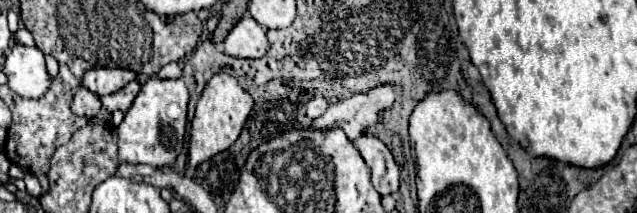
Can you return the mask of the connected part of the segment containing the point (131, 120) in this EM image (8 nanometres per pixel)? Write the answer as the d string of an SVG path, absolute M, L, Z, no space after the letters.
M150 77L132 107L126 111L124 121L118 127L118 155L126 163L146 163L152 167L170 167L184 145L186 133L186 107L188 89L182 79Z

